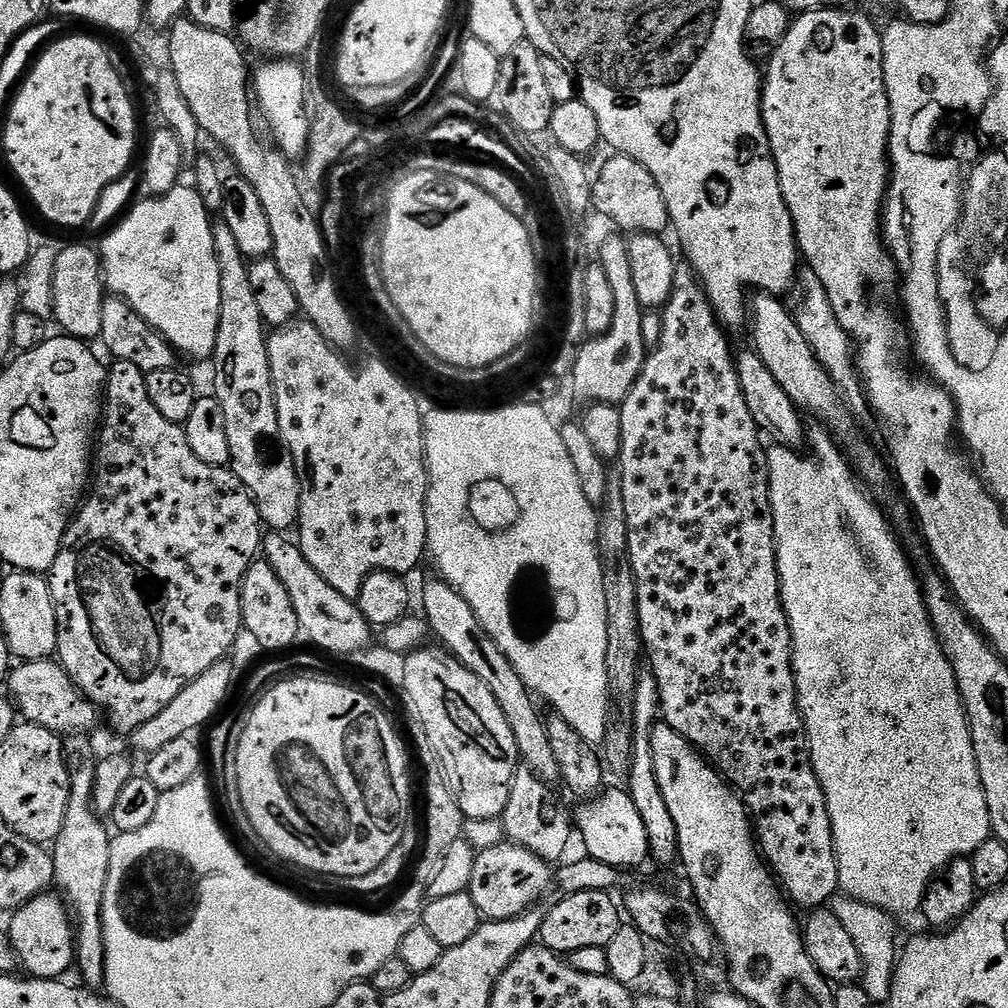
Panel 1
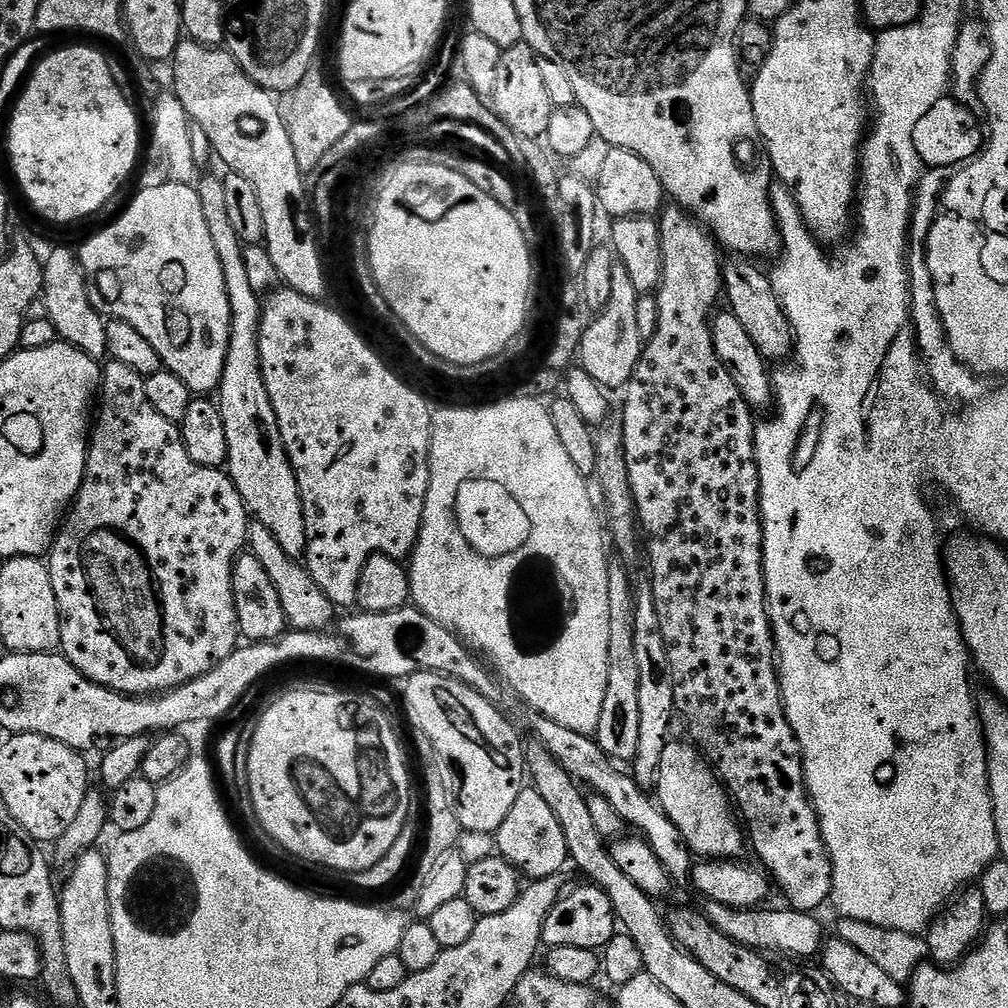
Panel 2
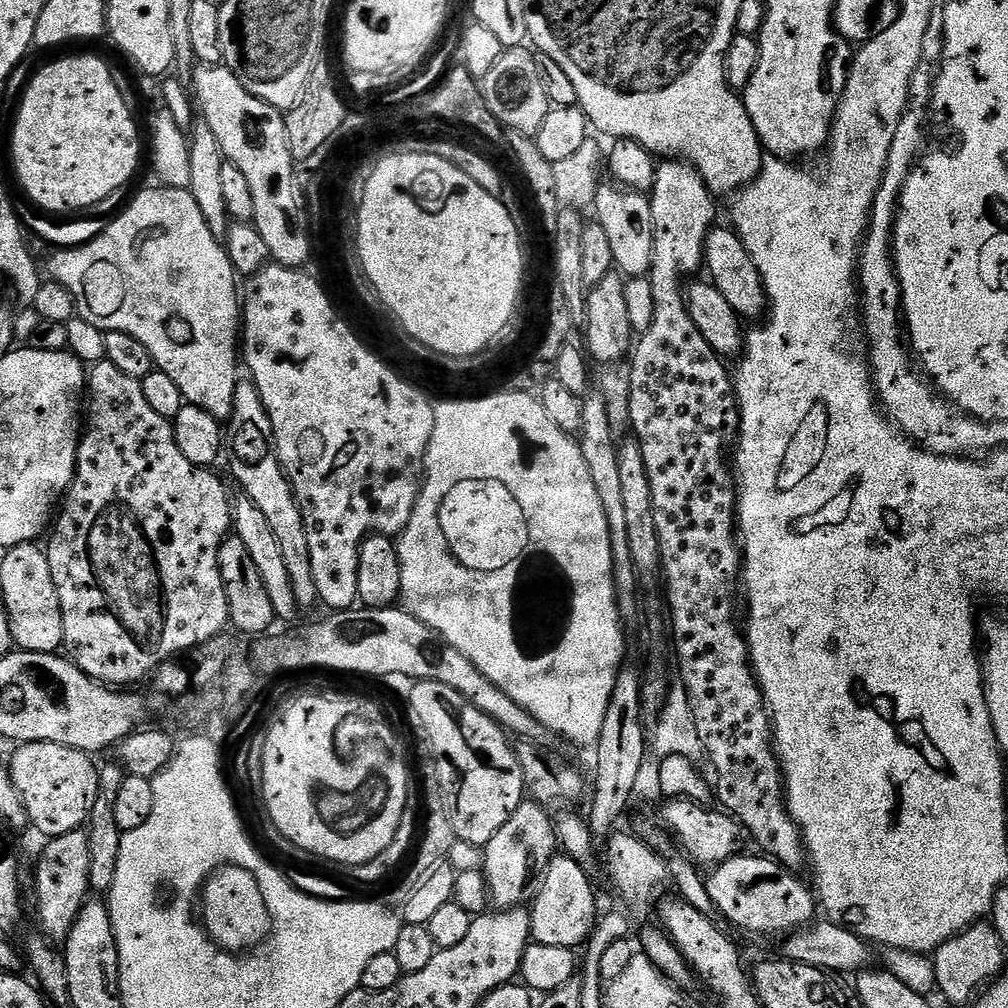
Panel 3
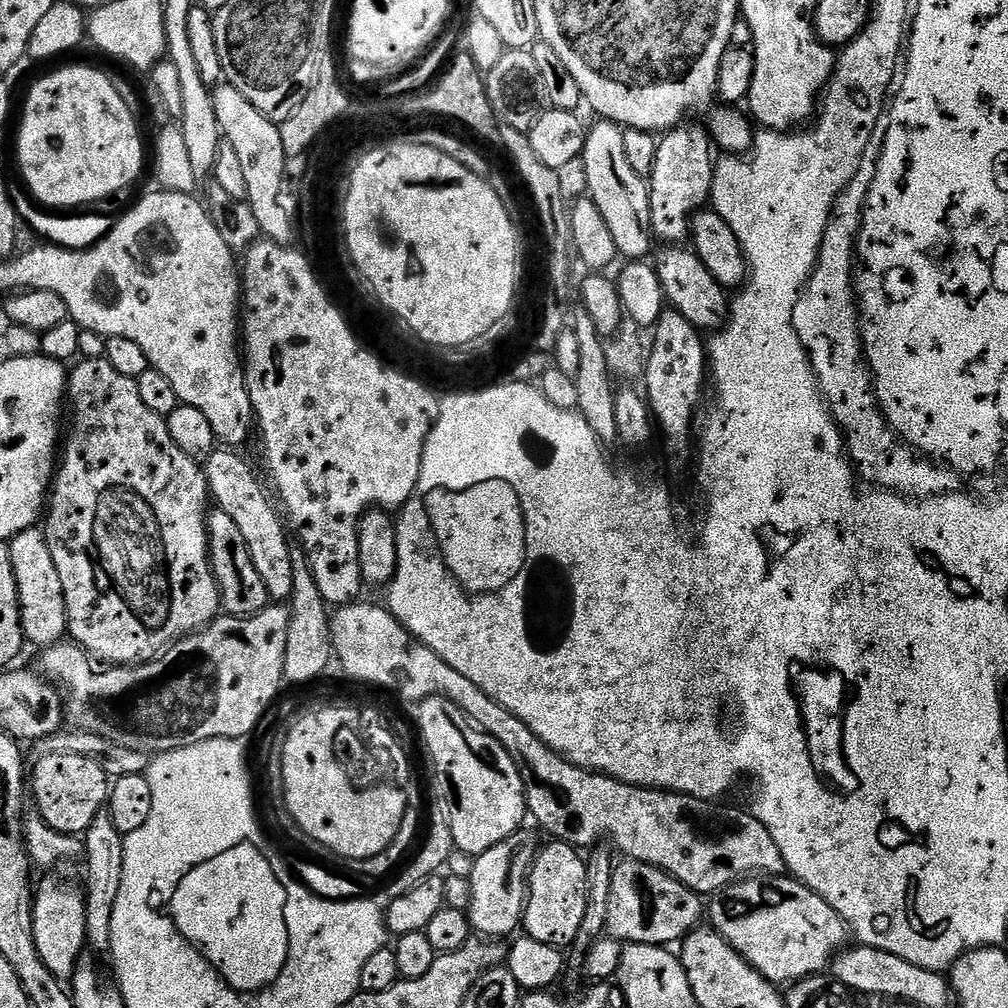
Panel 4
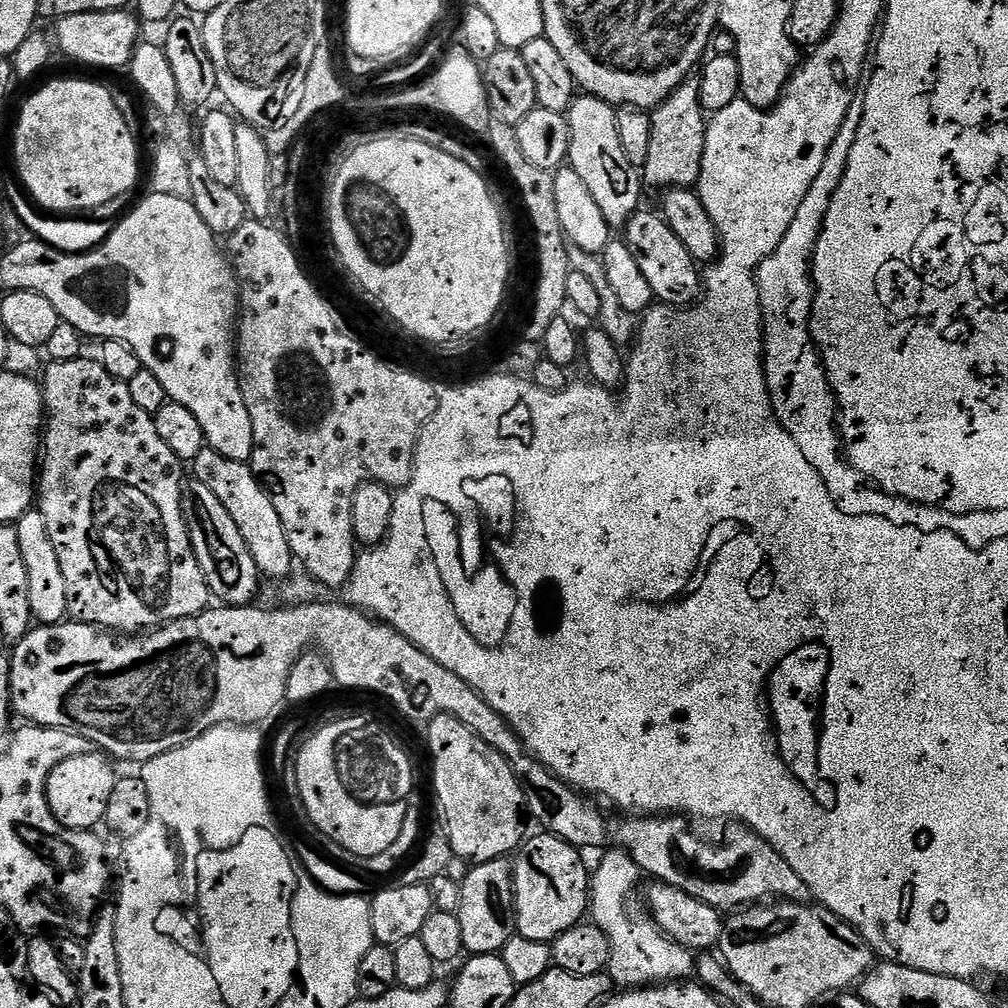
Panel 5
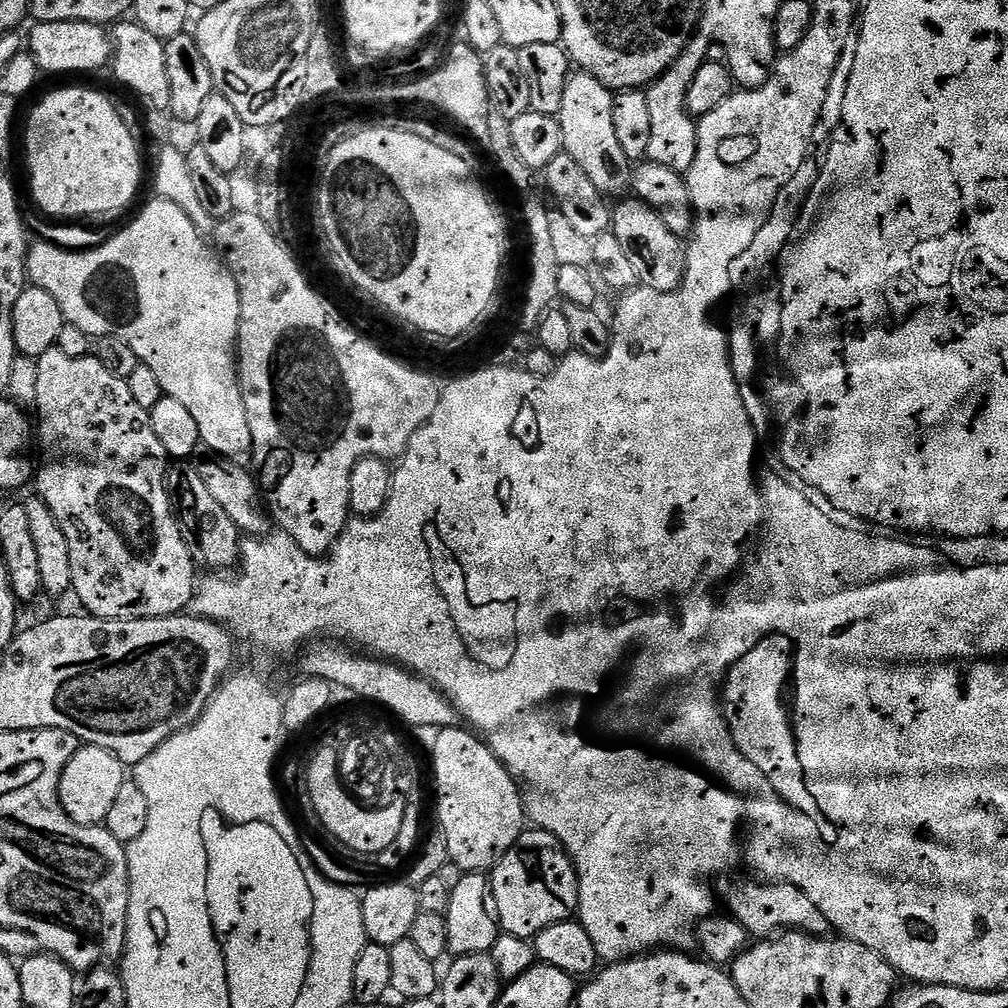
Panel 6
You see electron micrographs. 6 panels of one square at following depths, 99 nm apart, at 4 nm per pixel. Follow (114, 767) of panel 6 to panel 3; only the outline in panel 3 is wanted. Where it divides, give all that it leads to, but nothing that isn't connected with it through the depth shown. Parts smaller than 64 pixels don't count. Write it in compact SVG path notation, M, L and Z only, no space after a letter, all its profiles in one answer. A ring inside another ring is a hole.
M34 742L20 744L12 756L10 771L14 778L14 786L18 794L22 794L22 802L26 806L29 825L44 835L44 838L70 834L81 831L87 825L89 816L94 810L94 798L98 798L98 774L100 769L97 761L87 752L79 752L61 744L50 742Z

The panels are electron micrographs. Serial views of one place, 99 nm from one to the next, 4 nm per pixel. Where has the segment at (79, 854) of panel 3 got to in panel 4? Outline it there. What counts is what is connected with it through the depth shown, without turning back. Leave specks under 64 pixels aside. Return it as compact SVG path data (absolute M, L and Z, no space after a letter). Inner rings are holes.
M48 874L44 881L39 881L32 901L34 914L34 946L38 946L38 958L46 962L46 970L54 974L61 982L71 981L76 963L86 952L86 902L84 901L83 887L71 884L68 880L59 880L58 877Z

